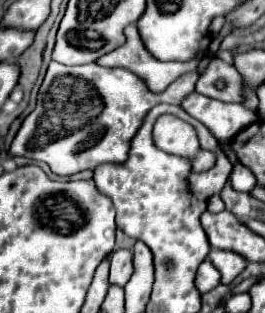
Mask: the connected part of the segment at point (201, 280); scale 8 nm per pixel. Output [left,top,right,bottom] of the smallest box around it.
[196,259,220,293]

